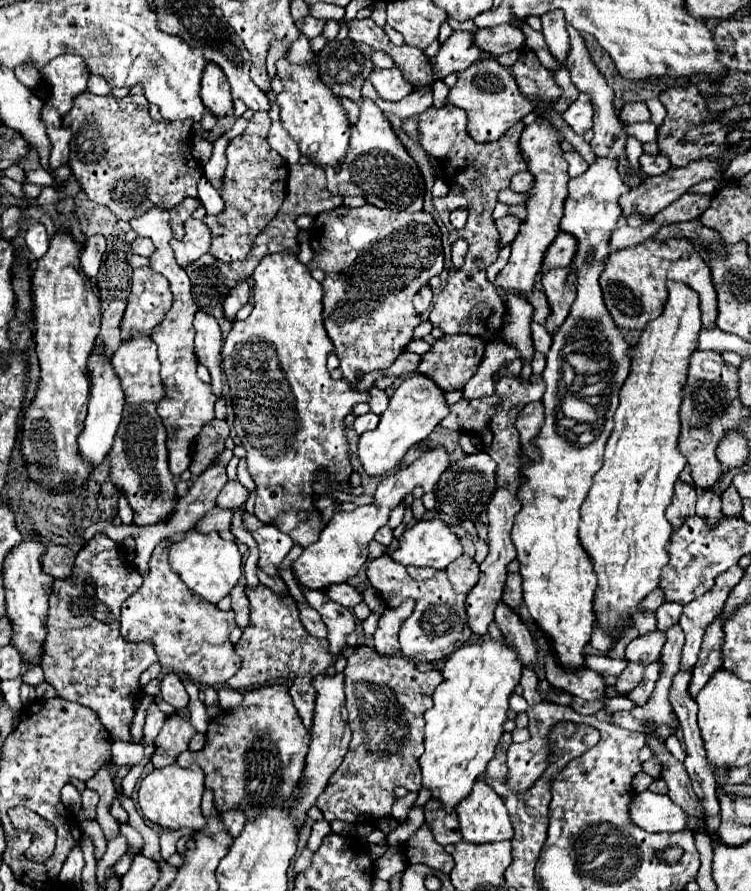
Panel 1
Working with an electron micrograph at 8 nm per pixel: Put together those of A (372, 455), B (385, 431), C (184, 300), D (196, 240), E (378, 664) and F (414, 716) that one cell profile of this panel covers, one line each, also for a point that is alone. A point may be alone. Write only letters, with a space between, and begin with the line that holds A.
A B
C
D
E F

